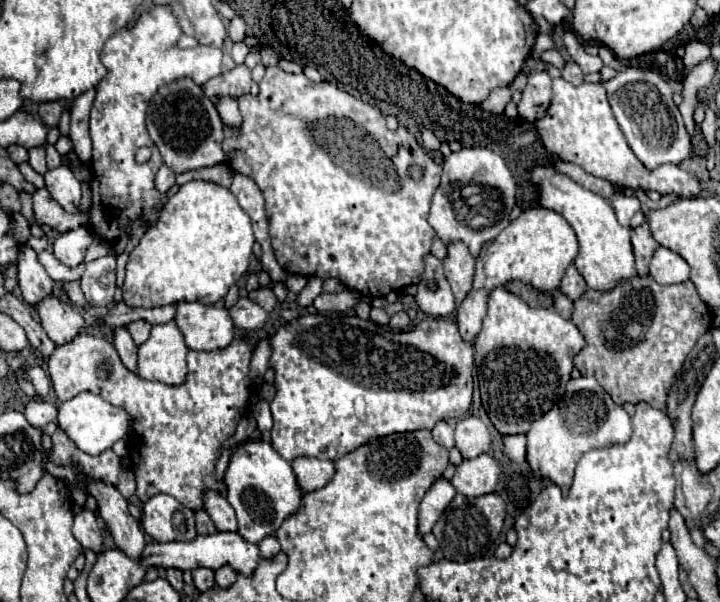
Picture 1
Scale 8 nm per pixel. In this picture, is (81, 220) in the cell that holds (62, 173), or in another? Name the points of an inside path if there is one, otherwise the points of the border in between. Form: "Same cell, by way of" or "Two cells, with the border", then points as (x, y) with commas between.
Two cells, with the border (45, 188), (49, 191), (49, 194), (63, 208), (65, 208), (65, 210), (67, 210), (67, 212), (77, 213)

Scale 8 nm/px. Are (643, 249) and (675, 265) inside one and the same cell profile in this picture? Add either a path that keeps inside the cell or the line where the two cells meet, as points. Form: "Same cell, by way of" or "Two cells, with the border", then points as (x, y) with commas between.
Two cells, with the border (649, 275), (650, 261), (652, 260), (655, 250), (657, 250), (657, 248), (660, 245)

